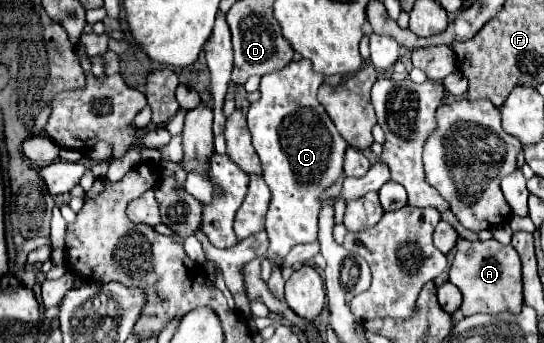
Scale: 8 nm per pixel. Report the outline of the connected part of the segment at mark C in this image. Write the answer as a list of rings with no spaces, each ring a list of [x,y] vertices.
[[[307,60],[291,62],[283,70],[261,78],[259,84],[261,98],[253,102],[247,110],[247,124],[253,136],[253,148],[263,166],[263,180],[271,190],[271,204],[265,218],[265,228],[269,236],[267,260],[277,264],[279,268],[283,266],[283,258],[293,246],[313,242],[317,238],[317,218],[323,208],[321,194],[343,174],[343,156],[349,144],[341,138],[331,118],[317,102],[317,90],[323,84],[323,78],[325,78],[323,74],[313,72],[311,62]]]

